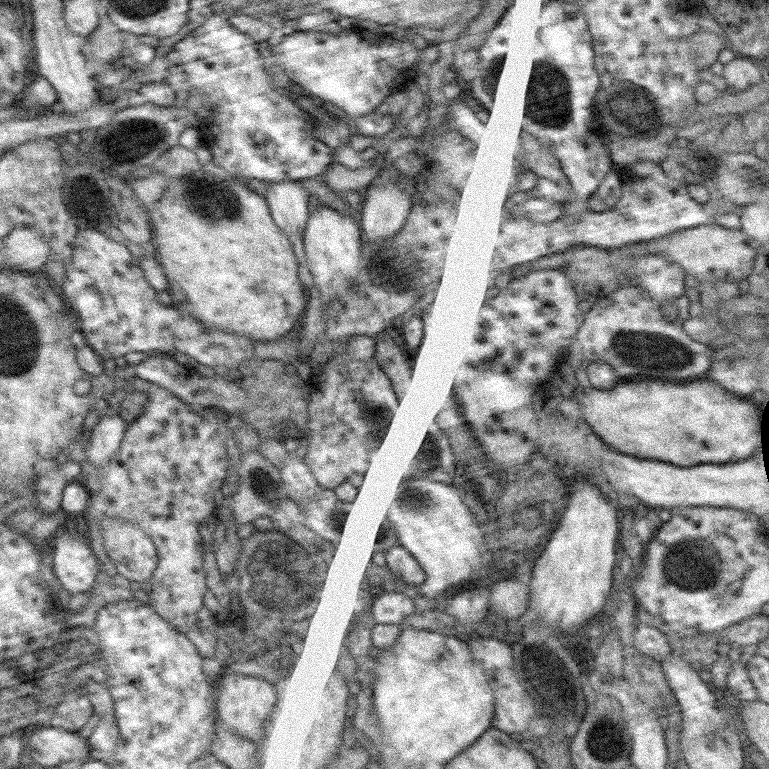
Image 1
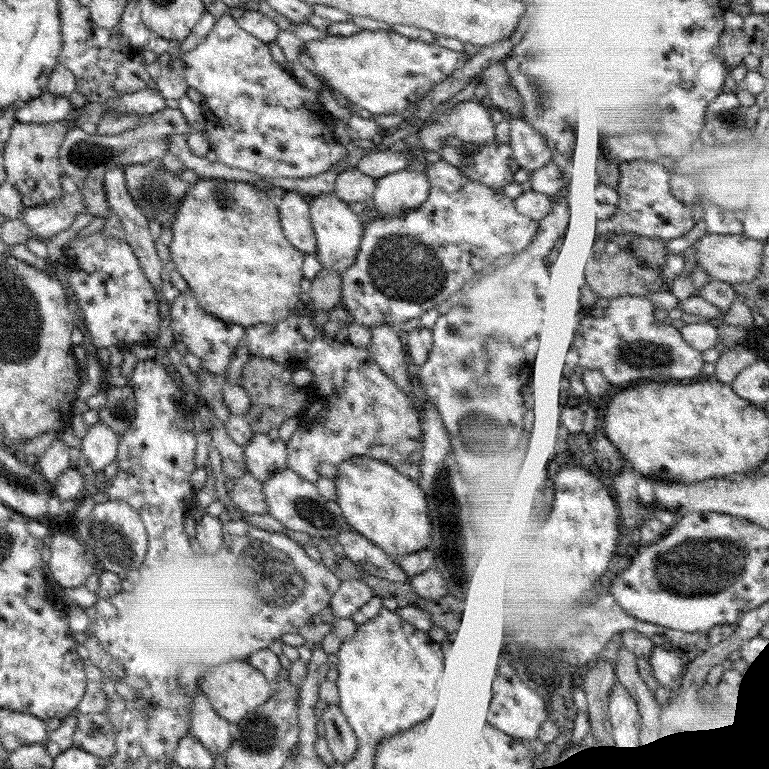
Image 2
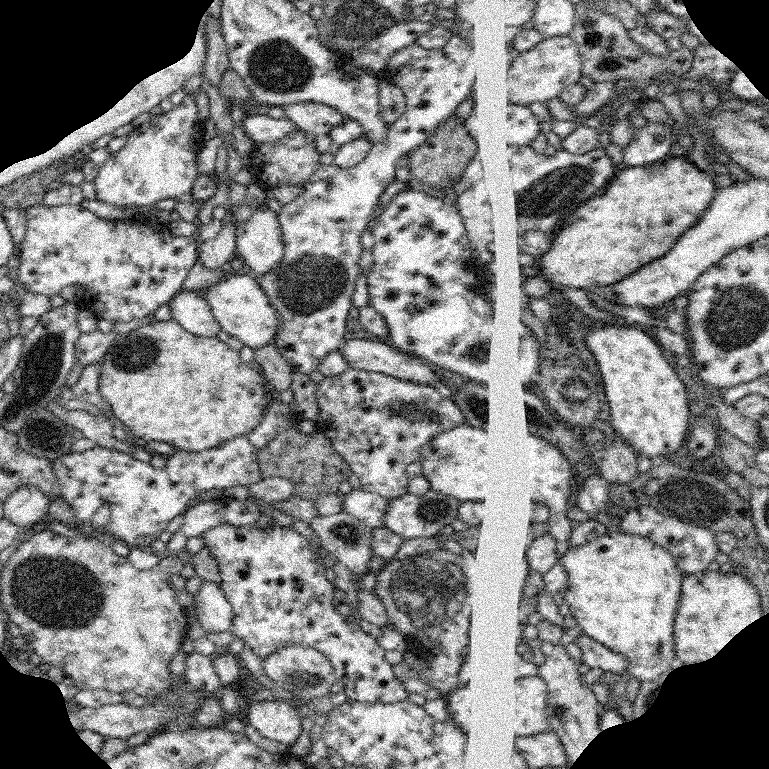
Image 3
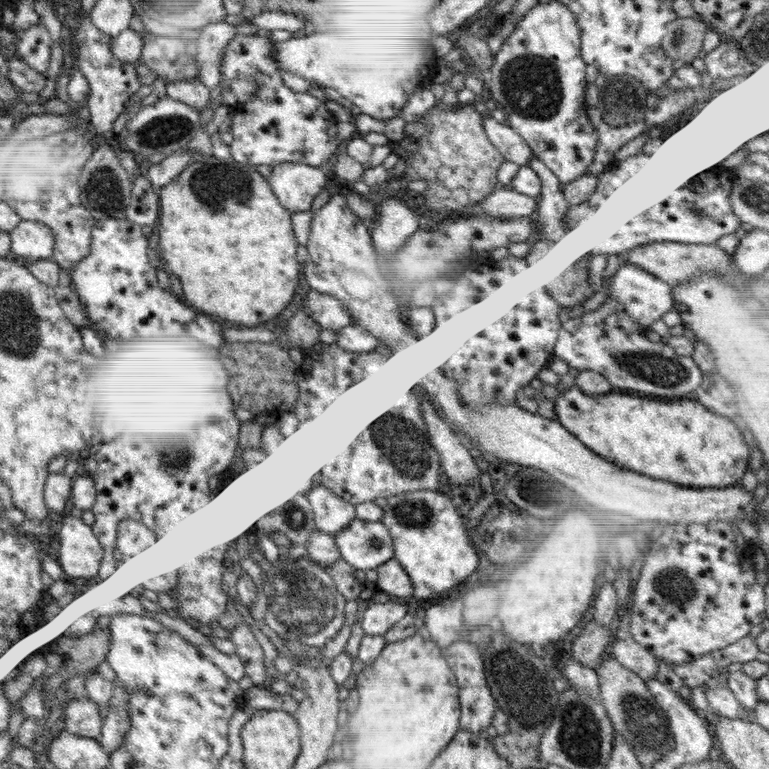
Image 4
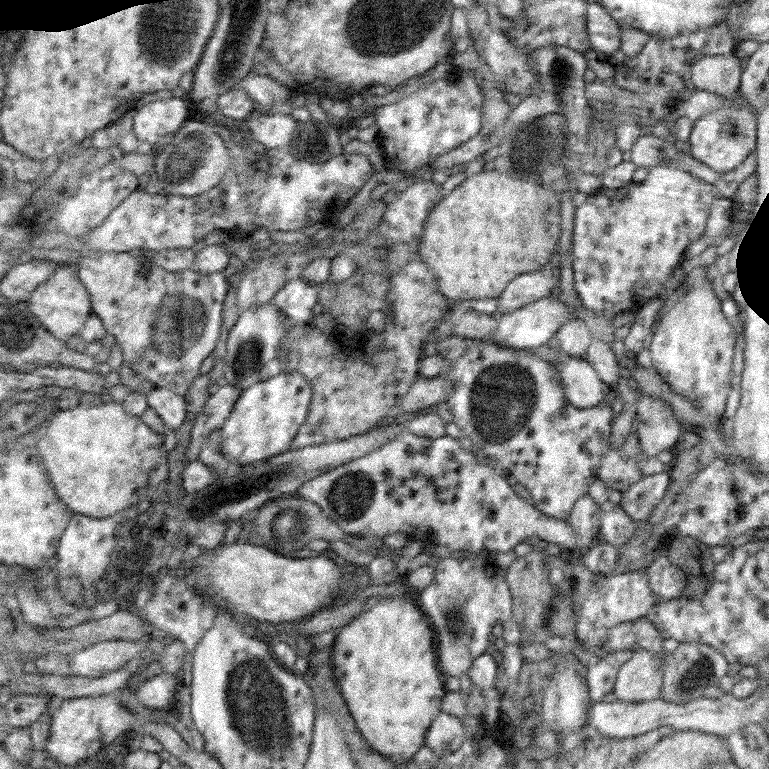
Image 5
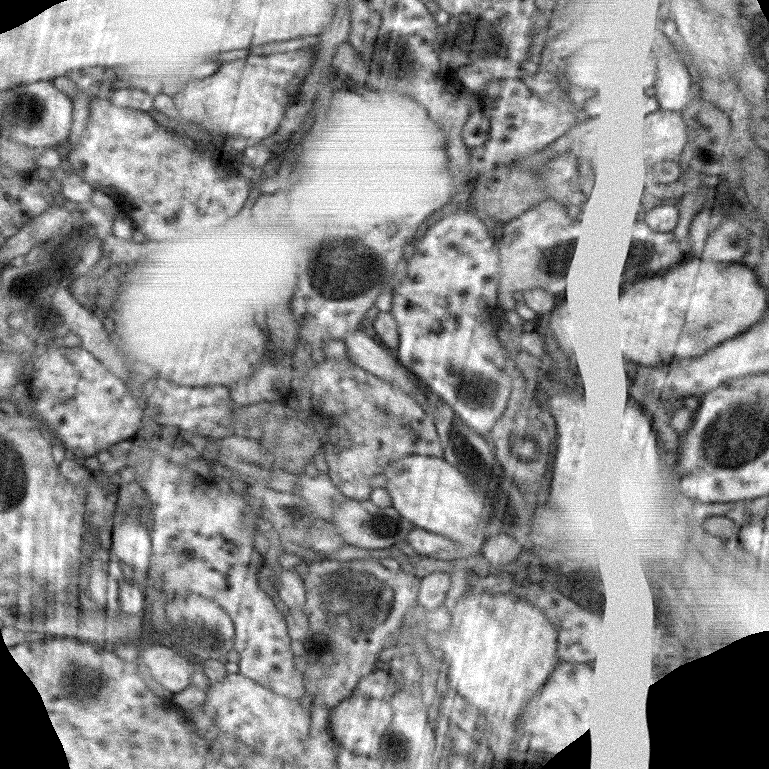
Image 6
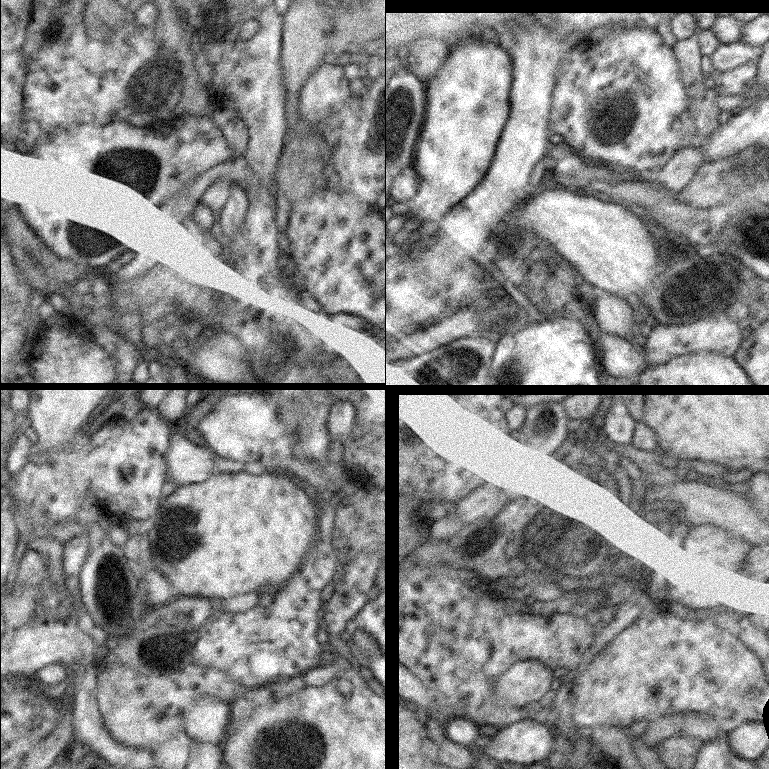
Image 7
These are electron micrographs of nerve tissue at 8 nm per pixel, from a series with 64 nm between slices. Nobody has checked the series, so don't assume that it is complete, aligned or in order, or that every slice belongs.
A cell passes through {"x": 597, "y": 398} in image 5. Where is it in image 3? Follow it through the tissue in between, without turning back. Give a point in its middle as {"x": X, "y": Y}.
{"x": 259, "y": 241}

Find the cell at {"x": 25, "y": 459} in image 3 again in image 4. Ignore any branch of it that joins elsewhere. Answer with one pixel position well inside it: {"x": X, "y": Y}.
{"x": 44, "y": 190}

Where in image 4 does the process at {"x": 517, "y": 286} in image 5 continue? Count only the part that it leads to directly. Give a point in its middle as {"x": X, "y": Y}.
{"x": 296, "y": 185}

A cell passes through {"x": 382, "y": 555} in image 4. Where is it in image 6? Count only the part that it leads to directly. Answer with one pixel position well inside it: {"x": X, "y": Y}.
{"x": 362, "y": 524}

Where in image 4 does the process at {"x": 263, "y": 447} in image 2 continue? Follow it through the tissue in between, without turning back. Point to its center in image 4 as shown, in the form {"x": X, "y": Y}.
{"x": 332, "y": 513}

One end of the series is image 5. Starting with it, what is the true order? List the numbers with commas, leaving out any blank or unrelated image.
5, 2, 6, 3, 1, 7, 4

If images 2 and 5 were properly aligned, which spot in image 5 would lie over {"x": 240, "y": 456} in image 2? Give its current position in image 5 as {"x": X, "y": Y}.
{"x": 289, "y": 280}

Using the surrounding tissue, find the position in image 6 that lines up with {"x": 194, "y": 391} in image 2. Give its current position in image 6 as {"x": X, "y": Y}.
{"x": 205, "y": 461}

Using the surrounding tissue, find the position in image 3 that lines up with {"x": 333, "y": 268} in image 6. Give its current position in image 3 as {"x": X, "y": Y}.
{"x": 300, "y": 285}

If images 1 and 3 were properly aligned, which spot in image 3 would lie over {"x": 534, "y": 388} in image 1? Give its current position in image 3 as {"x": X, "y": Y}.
{"x": 468, "y": 297}

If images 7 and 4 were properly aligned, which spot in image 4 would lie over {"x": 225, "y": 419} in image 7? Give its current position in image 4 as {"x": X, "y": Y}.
{"x": 345, "y": 222}

